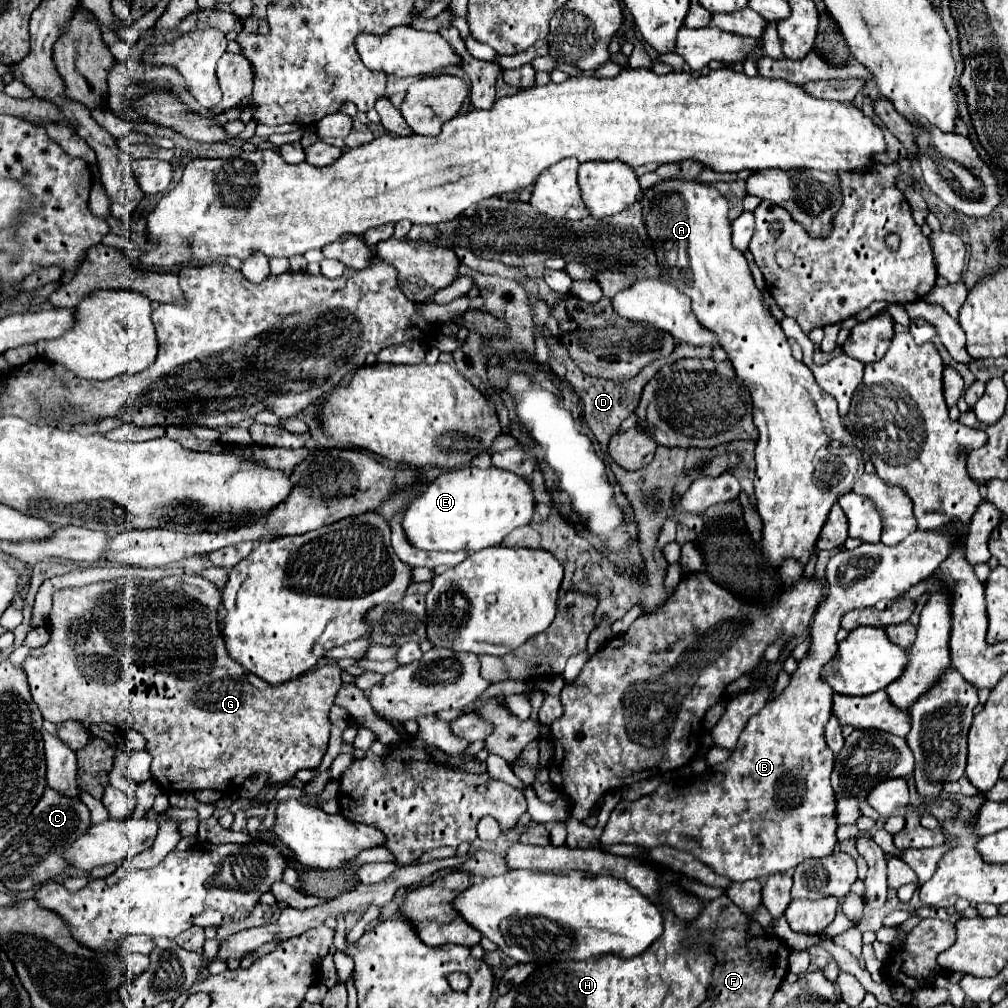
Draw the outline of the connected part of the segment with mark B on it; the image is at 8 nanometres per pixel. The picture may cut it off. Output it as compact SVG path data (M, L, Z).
M961 522L951 524L953 526L945 526L941 530L915 530L897 546L885 546L881 542L861 544L855 550L845 550L831 556L827 564L827 580L831 590L815 612L815 620L811 626L811 648L807 656L799 662L799 670L791 676L789 686L773 702L767 702L765 708L747 722L727 762L709 768L693 780L687 780L687 784L667 788L667 782L663 782L653 794L641 796L633 802L619 802L603 828L601 846L605 848L613 844L637 844L641 848L679 848L695 856L699 862L707 864L713 872L731 878L733 882L745 882L777 872L787 872L807 858L823 858L833 854L837 844L833 788L829 786L829 774L833 770L833 752L823 736L823 728L831 716L833 690L819 678L819 672L837 652L835 636L839 630L839 620L847 610L869 608L875 606L879 600L899 598L919 580L931 576L939 568L939 564L949 558L955 544L959 544L961 538L967 536L967 528Z

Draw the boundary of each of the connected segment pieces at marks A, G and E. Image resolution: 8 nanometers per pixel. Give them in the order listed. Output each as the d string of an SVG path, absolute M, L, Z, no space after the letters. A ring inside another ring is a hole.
M663 180L641 194L639 206L647 236L653 244L657 268L661 270L659 280L669 282L691 298L693 314L705 328L713 330L719 336L721 346L727 350L729 360L737 370L737 376L751 392L753 422L759 430L759 442L755 448L755 508L763 520L761 554L771 568L781 568L783 560L787 558L795 558L801 566L807 566L815 552L819 532L827 520L831 506L837 502L839 496L851 492L855 478L863 472L863 462L857 462L855 470L849 470L849 478L843 478L843 482L839 482L841 478L837 478L837 472L833 478L831 470L827 472L825 468L815 464L819 448L829 446L833 440L843 442L851 448L851 452L857 450L853 436L845 430L841 422L837 400L817 386L811 370L803 362L797 362L791 356L787 336L783 334L779 322L769 314L769 308L763 304L761 292L753 282L745 256L731 244L727 198L715 186L697 180Z
M175 576L165 580L141 580L141 578L121 578L121 580L109 580L109 582L97 582L81 588L61 588L53 592L53 608L49 612L49 634L51 640L47 646L31 650L27 660L23 662L23 670L27 674L33 700L37 702L41 714L49 722L63 722L63 720L79 720L83 724L115 724L125 726L131 730L137 730L147 740L147 750L153 756L151 762L151 774L153 780L165 790L165 792L177 792L177 790L219 790L229 792L233 788L233 780L245 780L255 772L267 772L269 784L279 780L291 780L301 768L317 768L327 752L329 742L329 710L335 702L335 696L341 688L341 668L337 662L329 662L325 666L319 666L315 670L309 670L301 678L293 678L289 682L283 682L279 686L267 686L263 690L251 686L245 678L245 670L241 670L241 664L235 662L227 648L223 634L219 630L217 622L217 608L221 604L221 594L215 584L205 580L203 576Z
M465 466L443 472L419 498L409 504L403 530L409 542L421 550L477 552L489 546L499 546L511 530L527 526L533 512L535 496L531 482L495 466Z

